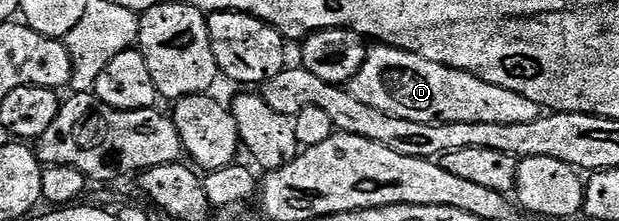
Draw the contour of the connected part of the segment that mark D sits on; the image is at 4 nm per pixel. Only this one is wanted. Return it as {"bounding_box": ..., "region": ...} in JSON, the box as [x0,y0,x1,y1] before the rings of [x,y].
{"bounding_box":[350,44,540,123],"region":[[[375,44],[367,48],[364,67],[350,80],[350,93],[360,99],[360,103],[368,103],[368,107],[376,107],[376,111],[384,111],[388,115],[396,115],[396,119],[412,119],[412,123],[532,123],[540,116],[540,107],[532,103],[532,99],[524,99],[524,95],[516,95],[516,91],[508,91],[508,87],[496,87],[492,83],[484,83],[471,73],[453,69],[440,63],[432,63],[415,53],[403,49],[395,49],[393,45]]]}

